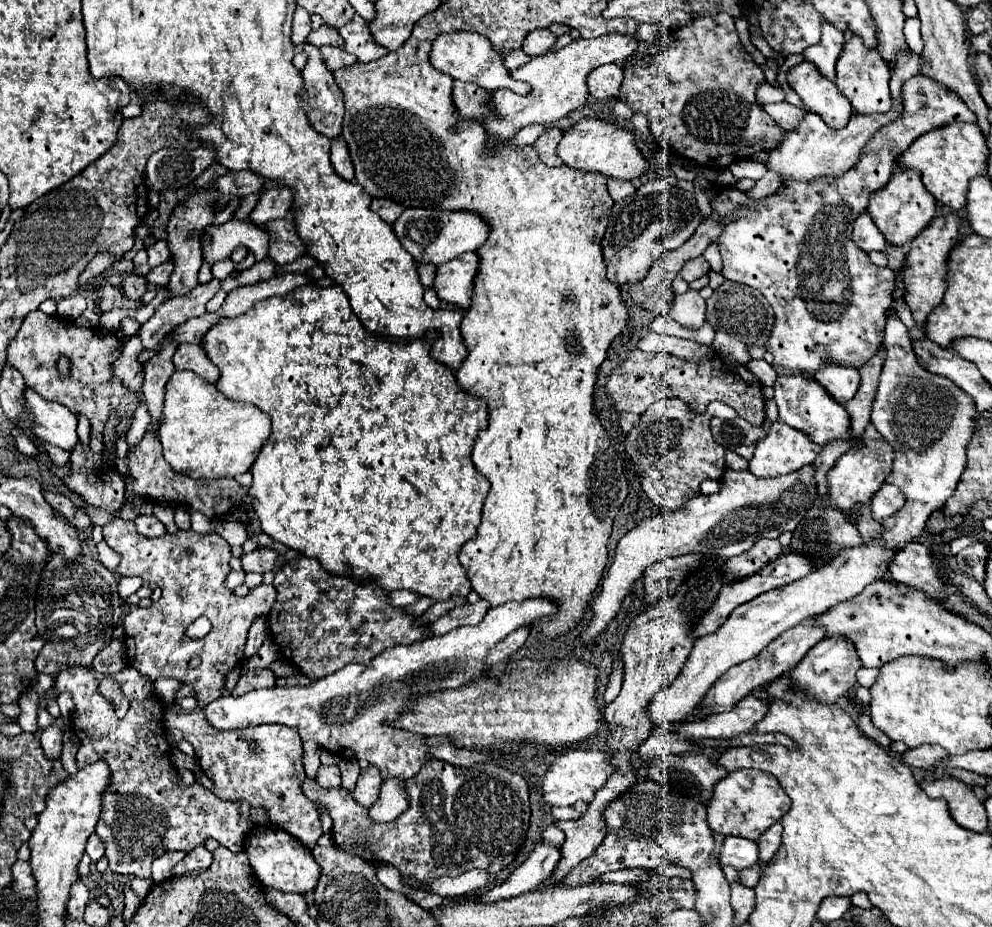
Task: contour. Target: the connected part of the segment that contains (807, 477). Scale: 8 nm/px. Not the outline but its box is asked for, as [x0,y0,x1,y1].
[580,465,816,641]

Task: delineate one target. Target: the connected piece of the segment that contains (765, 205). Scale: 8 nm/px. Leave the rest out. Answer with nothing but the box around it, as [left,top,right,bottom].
[710,77,976,377]

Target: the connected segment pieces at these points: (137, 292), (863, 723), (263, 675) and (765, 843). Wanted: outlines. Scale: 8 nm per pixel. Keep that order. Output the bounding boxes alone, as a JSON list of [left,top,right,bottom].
[[118,271,148,299],[858,715,890,747],[232,669,276,697],[758,823,782,865]]

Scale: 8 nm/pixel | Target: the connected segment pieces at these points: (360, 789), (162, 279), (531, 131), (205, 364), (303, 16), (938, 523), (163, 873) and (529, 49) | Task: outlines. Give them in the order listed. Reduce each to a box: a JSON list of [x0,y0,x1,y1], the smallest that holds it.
[[352,767,382,807],[146,261,174,283],[514,125,548,145],[174,345,220,383],[292,7,312,45],[926,511,964,535],[154,851,186,883],[522,29,556,57]]

